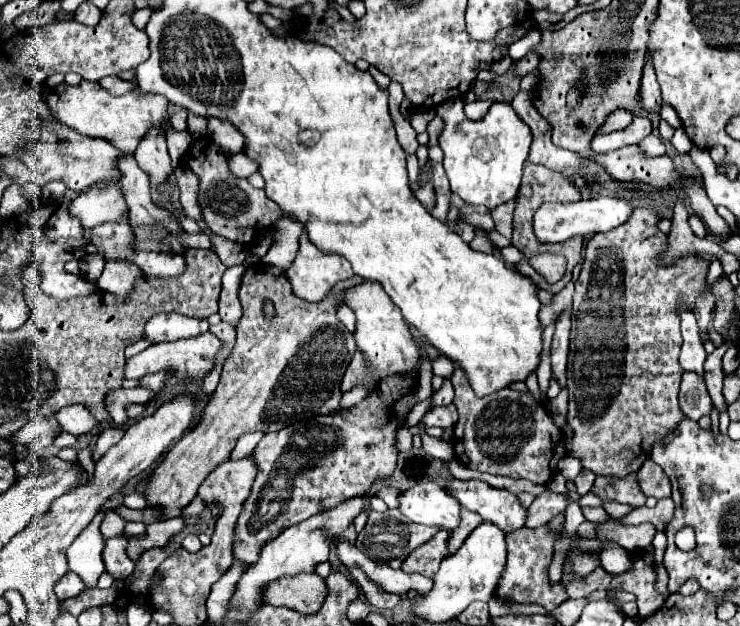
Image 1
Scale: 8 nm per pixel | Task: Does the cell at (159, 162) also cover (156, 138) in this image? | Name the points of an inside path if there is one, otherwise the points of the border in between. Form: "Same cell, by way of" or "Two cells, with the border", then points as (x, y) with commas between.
Same cell, by way of (160, 161), (152, 152)

